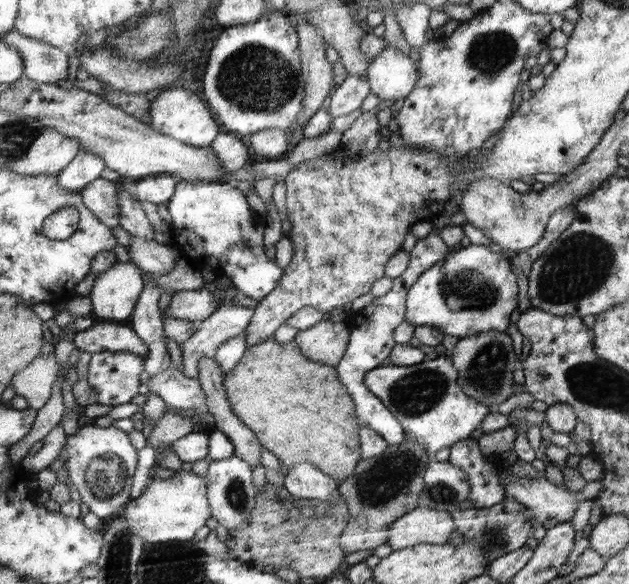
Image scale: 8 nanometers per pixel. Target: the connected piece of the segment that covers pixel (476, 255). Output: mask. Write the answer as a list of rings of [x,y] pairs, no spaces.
[[[469,245],[456,247],[435,267],[425,271],[408,290],[407,319],[413,326],[435,327],[444,335],[458,339],[479,334],[479,332],[505,332],[511,324],[510,316],[518,308],[518,276],[510,268],[508,258],[500,252],[493,252],[488,246]]]

